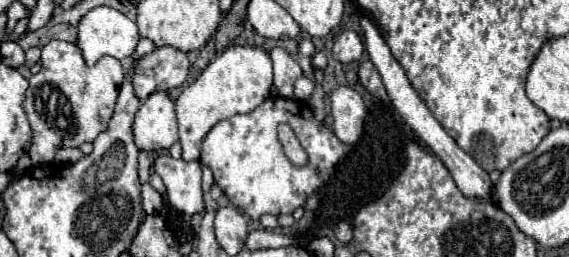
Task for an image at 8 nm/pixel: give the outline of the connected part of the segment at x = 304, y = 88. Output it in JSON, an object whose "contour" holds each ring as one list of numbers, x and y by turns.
{"contour":[[302,76,294,84,294,98,301,102,307,102,314,89,314,83]]}

